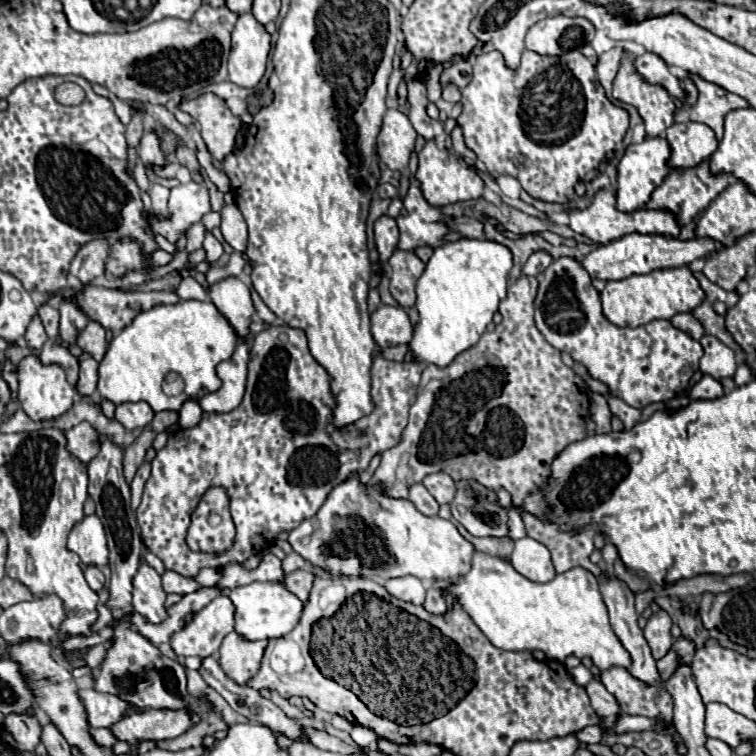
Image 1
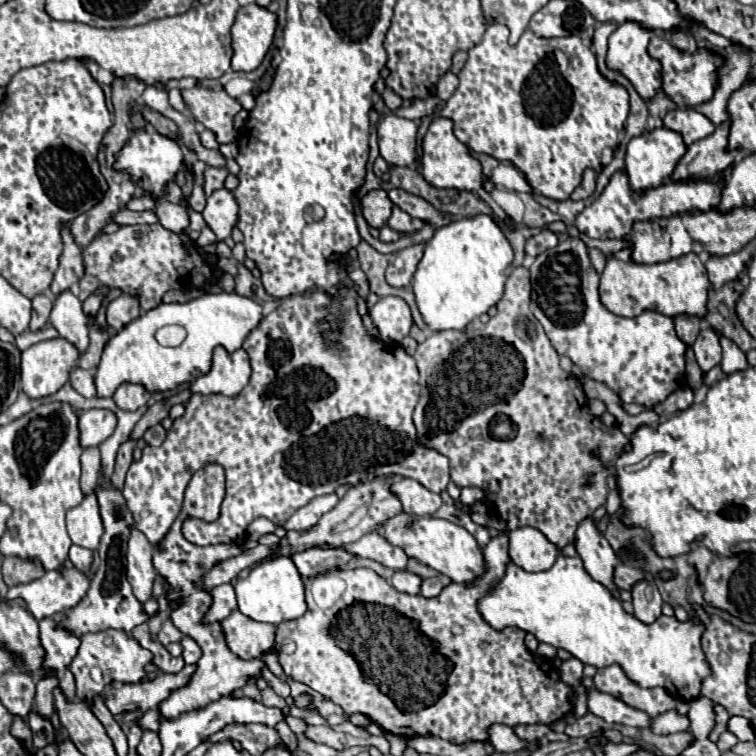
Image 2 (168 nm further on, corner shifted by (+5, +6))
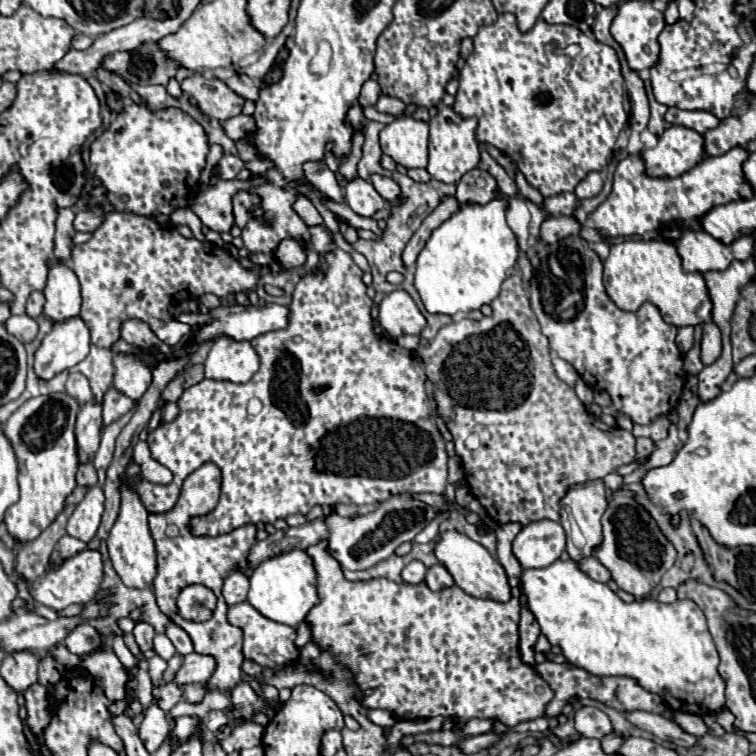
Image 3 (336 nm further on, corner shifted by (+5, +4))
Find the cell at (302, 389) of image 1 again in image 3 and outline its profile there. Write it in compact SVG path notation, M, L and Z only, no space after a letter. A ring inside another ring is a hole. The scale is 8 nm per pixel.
M310 227L310 229L312 229L312 245L322 255L322 273L304 275L300 279L300 283L296 285L296 289L292 293L292 303L288 305L288 327L284 327L280 331L264 333L264 337L256 337L256 341L252 341L252 347L256 349L256 353L260 357L258 373L244 385L204 379L202 383L198 383L192 389L184 391L184 397L180 397L180 401L178 401L180 413L174 421L162 423L156 431L150 431L148 447L150 447L152 459L160 461L164 467L168 467L172 471L172 475L174 475L172 483L158 485L158 483L146 481L142 477L142 471L140 471L138 463L130 463L130 467L126 471L132 491L140 497L140 501L148 509L148 513L168 513L178 501L180 483L186 479L186 475L196 471L206 461L216 463L222 469L220 505L212 511L212 517L192 519L190 531L198 537L218 537L218 535L230 533L238 527L244 527L248 523L254 525L258 521L274 523L276 519L280 519L280 517L286 519L294 513L304 513L306 515L314 505L338 505L338 503L370 505L370 503L386 501L386 499L390 499L392 495L398 495L398 493L444 493L444 489L446 489L448 453L446 453L446 445L444 445L444 439L440 437L438 427L434 427L434 423L430 421L430 405L428 405L428 395L426 395L426 389L424 389L426 375L424 375L420 357L414 351L402 349L400 345L396 345L396 341L382 339L374 333L372 317L370 317L372 299L366 295L366 285L362 281L360 267L352 261L352 257L348 253L344 253L338 245L332 243L330 233L324 227ZM260 401L262 401L262 411L258 415L248 415L248 413L252 413L252 405L260 405Z

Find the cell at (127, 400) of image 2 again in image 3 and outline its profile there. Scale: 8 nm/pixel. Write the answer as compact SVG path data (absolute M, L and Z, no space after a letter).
M128 353L116 355L114 365L114 389L132 401L140 401L146 389L152 383L152 373L144 365L144 361L136 361L136 357L128 357Z

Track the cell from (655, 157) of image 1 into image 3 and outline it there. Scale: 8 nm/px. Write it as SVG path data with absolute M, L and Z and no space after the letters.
M672 125L660 137L658 145L640 153L648 177L678 177L692 169L704 157L704 139L700 133Z

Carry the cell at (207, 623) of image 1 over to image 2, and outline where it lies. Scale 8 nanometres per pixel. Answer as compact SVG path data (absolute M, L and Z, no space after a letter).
M230 583L214 587L212 589L212 597L214 597L214 603L212 603L210 611L204 617L206 623L222 621L236 609L236 593L234 593L234 587Z

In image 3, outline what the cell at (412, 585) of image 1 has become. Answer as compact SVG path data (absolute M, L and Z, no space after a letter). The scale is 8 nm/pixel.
M412 561L412 563L408 563L408 565L404 567L404 571L402 571L402 581L404 581L404 583L410 583L410 585L418 585L418 583L424 581L424 575L426 575L424 563Z

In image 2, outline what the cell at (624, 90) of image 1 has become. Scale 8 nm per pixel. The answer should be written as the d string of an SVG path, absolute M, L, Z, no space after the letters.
M628 21L628 23L620 23L608 41L608 67L618 69L624 77L628 77L632 81L632 85L636 87L636 91L640 93L640 97L644 97L644 99L650 99L658 91L662 91L660 63L648 55L648 41L652 39L654 33L656 31L644 31L644 27L640 27L640 23Z

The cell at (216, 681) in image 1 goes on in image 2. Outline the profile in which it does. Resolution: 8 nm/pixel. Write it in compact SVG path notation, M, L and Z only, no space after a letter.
M182 637L180 645L182 645L182 659L184 659L186 663L196 663L196 661L200 659L202 651L200 651L198 643L196 643L192 637Z

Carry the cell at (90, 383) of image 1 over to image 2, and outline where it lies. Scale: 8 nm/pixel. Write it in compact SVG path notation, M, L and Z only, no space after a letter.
M70 289L54 297L50 323L60 333L60 337L74 343L80 349L80 353L86 351L90 319L84 315L80 299Z

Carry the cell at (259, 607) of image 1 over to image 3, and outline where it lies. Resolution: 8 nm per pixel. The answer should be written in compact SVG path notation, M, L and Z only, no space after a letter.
M294 549L288 553L280 553L264 563L260 563L252 575L250 575L250 591L248 591L248 603L262 613L264 617L284 623L290 627L296 627L304 621L306 613L316 605L316 571L312 565L312 559L306 555L306 551Z

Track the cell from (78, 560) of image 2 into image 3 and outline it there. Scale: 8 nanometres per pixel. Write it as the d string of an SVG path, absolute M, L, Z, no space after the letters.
M64 535L64 537L58 541L58 545L60 545L60 555L62 555L62 559L70 559L70 557L86 551L86 543L80 541L80 539L74 539L74 537L70 537L70 535Z

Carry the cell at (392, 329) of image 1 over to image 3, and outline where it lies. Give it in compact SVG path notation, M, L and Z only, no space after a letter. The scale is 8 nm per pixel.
M392 291L378 307L378 323L392 339L396 339L400 335L420 335L426 319L406 291Z

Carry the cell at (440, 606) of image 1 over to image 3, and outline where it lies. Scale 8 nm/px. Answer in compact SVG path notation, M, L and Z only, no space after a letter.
M434 565L426 573L426 585L430 591L440 591L444 587L452 587L454 581L452 581L452 575L442 565Z

